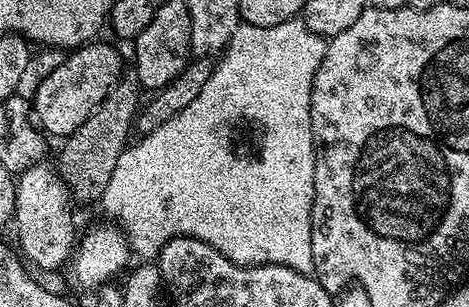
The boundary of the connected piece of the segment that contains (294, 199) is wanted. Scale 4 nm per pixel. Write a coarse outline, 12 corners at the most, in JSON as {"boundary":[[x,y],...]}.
{"boundary":[[301,19],[238,24],[119,155],[134,254],[194,237],[313,273]]}

